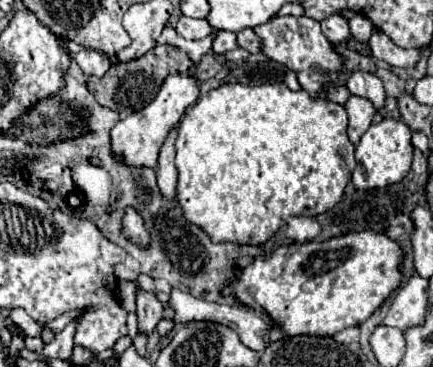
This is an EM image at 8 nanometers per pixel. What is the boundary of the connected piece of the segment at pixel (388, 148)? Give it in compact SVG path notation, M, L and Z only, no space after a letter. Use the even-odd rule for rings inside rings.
M384 119L378 125L372 125L364 137L360 139L358 147L356 147L356 169L352 173L352 181L356 185L356 189L378 189L378 187L386 187L392 183L402 181L408 171L410 171L410 163L412 163L412 129L404 123L404 121L396 121L396 119Z

